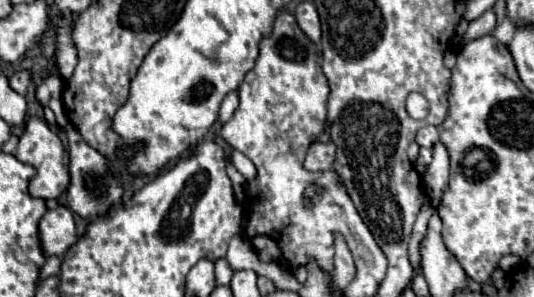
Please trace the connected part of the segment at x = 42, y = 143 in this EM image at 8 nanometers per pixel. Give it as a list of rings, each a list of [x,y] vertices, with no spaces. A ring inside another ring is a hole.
[[[34,115],[26,121],[26,129],[24,129],[20,143],[18,143],[16,159],[32,165],[36,169],[36,175],[30,179],[30,185],[28,185],[28,191],[32,197],[56,199],[68,189],[70,175],[68,175],[68,167],[64,165],[64,145],[60,141],[60,137],[48,127],[48,123],[44,119]]]

